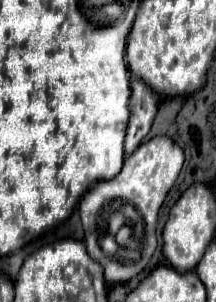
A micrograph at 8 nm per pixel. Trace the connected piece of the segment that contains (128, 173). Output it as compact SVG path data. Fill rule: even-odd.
M156 136L144 144L140 144L130 156L126 156L124 160L124 166L120 170L118 176L110 178L110 180L100 180L96 182L86 194L84 198L80 200L80 218L82 218L82 224L84 224L84 230L86 230L86 246L88 246L88 252L94 260L98 260L104 268L104 278L108 284L120 284L120 282L128 282L132 276L136 276L144 264L148 264L148 260L152 258L154 250L156 250L156 236L154 236L154 224L156 224L156 216L158 216L158 210L168 194L168 190L174 186L180 170L182 170L182 164L184 164L184 152L178 144L174 144L170 138L166 136ZM110 200L122 200L122 202L130 202L144 218L146 222L146 252L144 252L144 258L140 260L140 266L124 266L116 260L110 260L100 244L98 244L98 212L100 208L110 202Z

